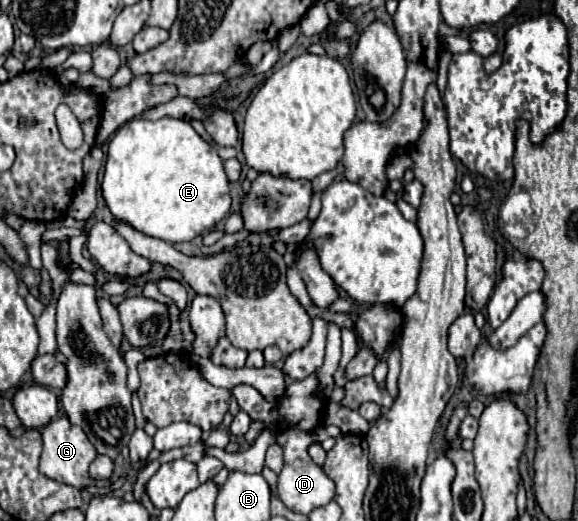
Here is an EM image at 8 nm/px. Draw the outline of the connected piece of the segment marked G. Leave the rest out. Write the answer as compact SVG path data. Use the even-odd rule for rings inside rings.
M58 417L52 419L44 431L42 431L42 439L44 439L44 449L42 449L42 457L40 457L40 471L42 475L56 479L60 483L72 485L72 487L86 487L86 485L96 485L96 487L106 487L112 482L107 480L93 480L88 477L88 465L96 459L96 449L90 443L90 439L86 437L86 433L82 431L82 427L72 425L68 421L68 417Z

